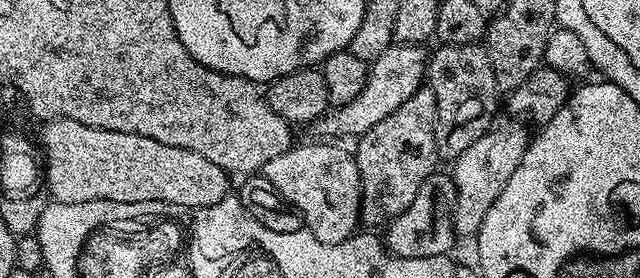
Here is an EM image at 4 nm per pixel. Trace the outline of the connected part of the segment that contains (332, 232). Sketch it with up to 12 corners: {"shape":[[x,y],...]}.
{"shape":[[337,141],[271,157],[267,181],[323,245],[361,223],[354,152]]}

